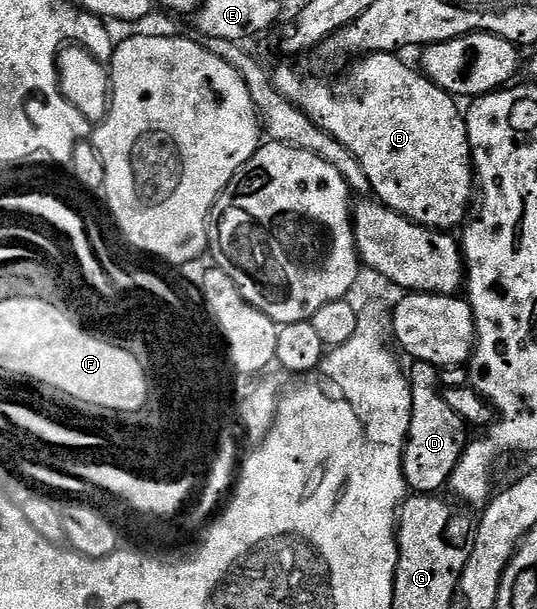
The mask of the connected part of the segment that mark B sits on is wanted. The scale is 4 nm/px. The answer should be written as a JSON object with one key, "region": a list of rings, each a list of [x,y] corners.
{"region":[[[392,52],[363,55],[349,69],[347,93],[337,92],[332,85],[321,84],[318,80],[302,80],[301,74],[294,68],[273,69],[272,79],[281,96],[287,96],[295,108],[299,108],[325,132],[332,134],[332,138],[336,138],[336,142],[340,142],[340,146],[344,146],[353,154],[356,162],[360,162],[360,170],[364,170],[370,192],[379,204],[426,228],[461,229],[471,215],[470,199],[476,196],[474,161],[470,155],[466,117],[463,109],[458,109],[459,101],[455,97],[433,84],[421,71],[413,72],[400,57]]]}

